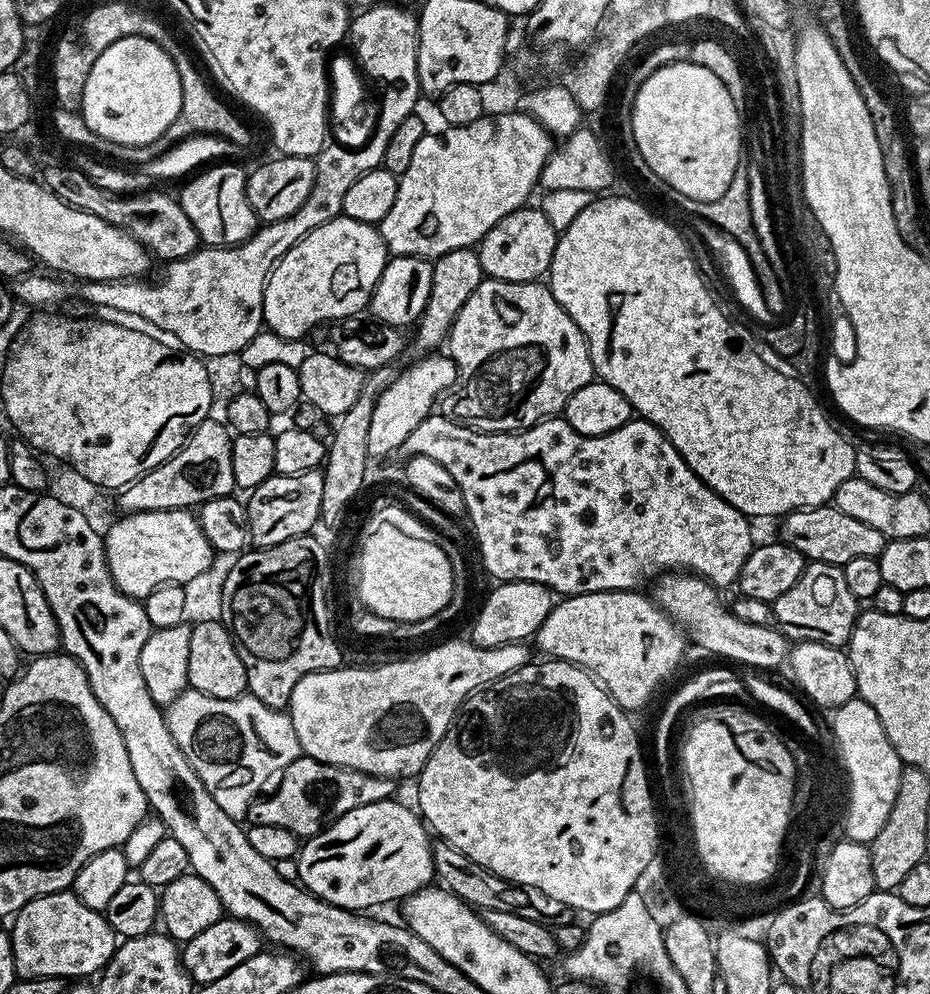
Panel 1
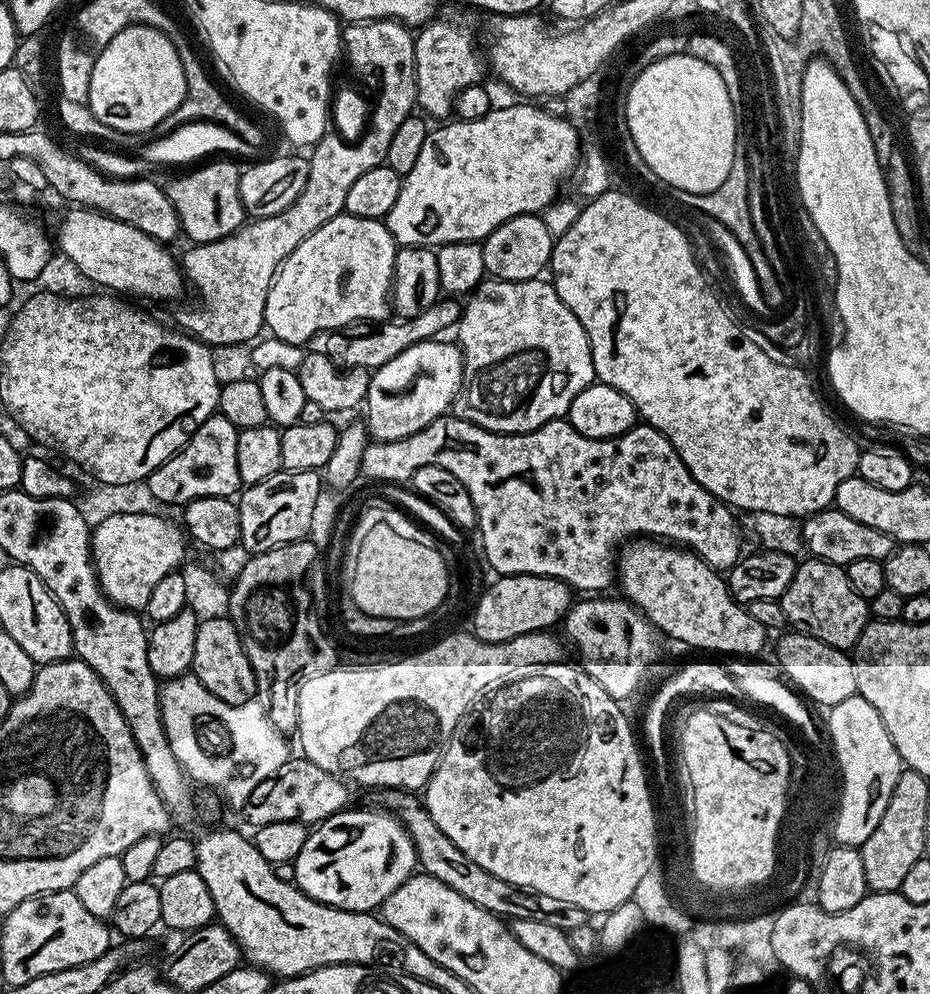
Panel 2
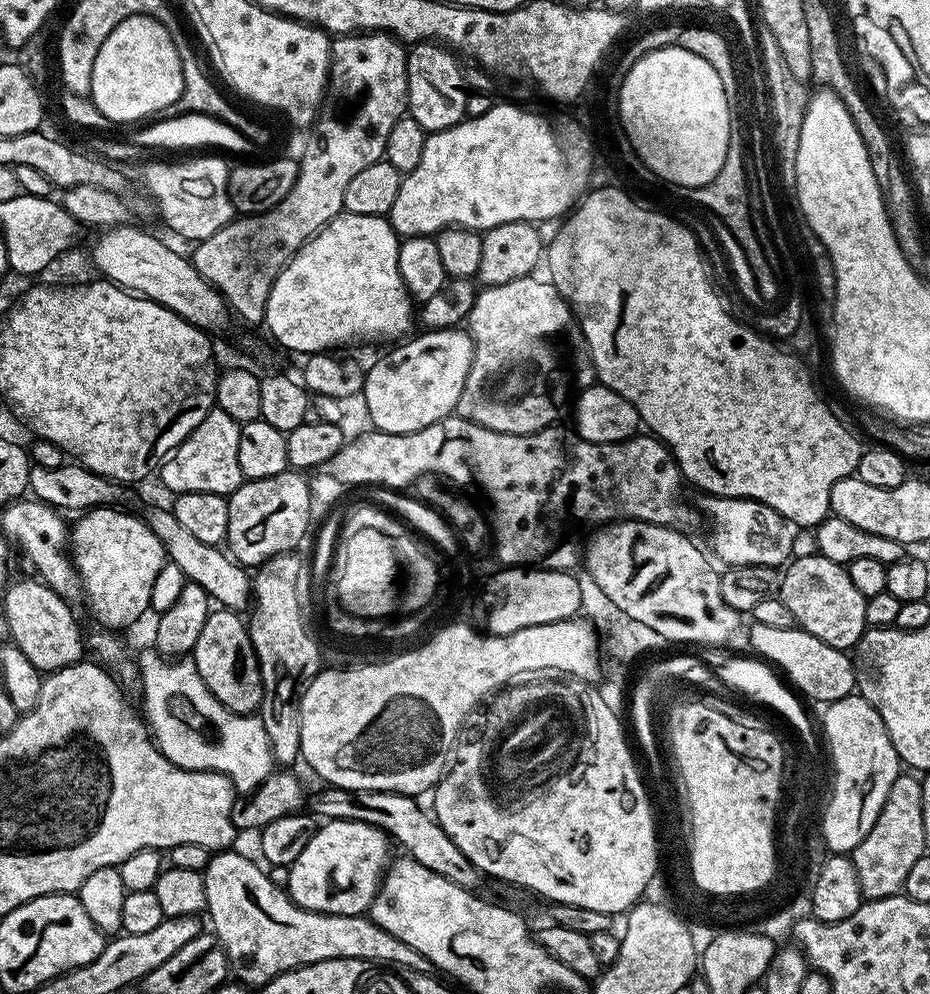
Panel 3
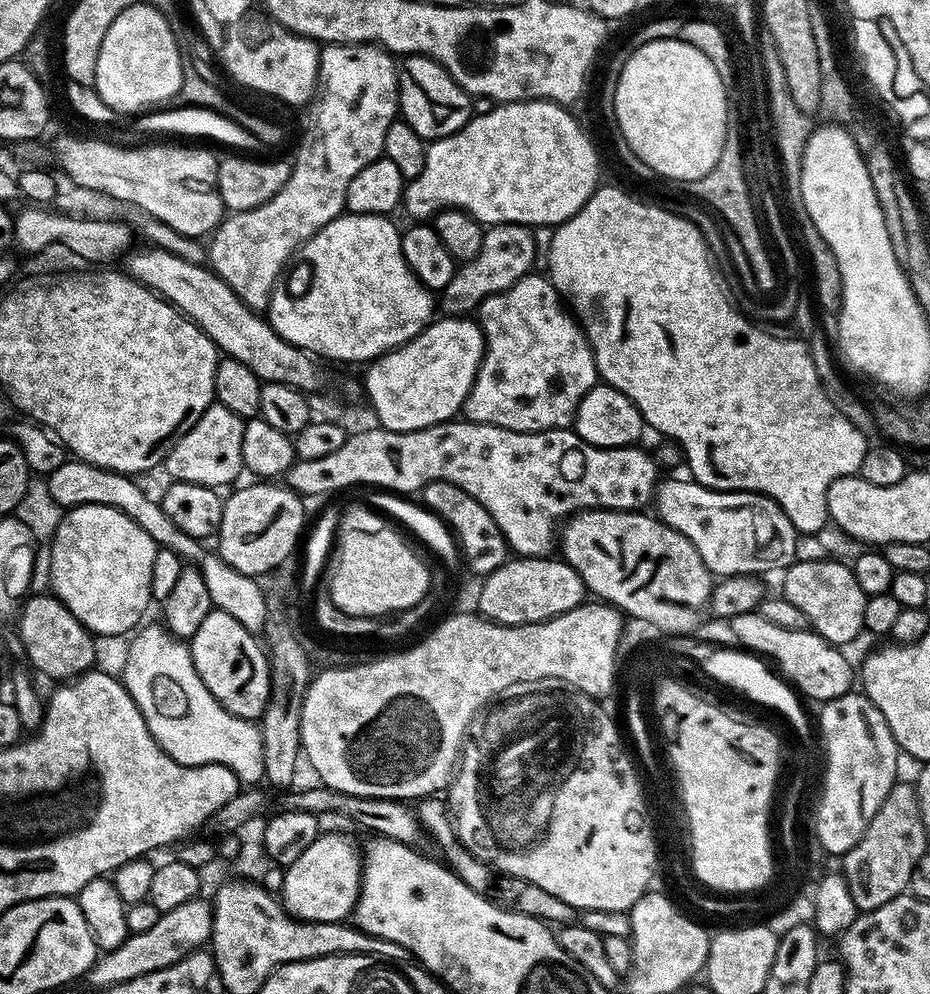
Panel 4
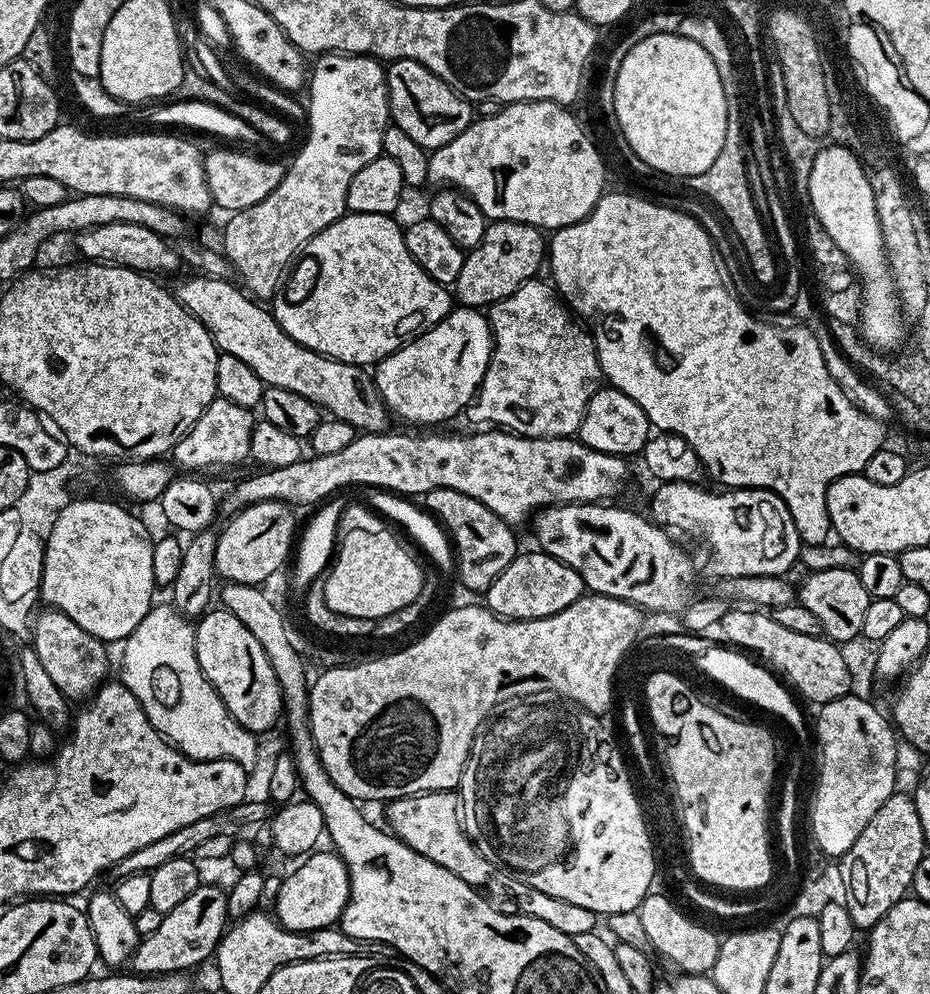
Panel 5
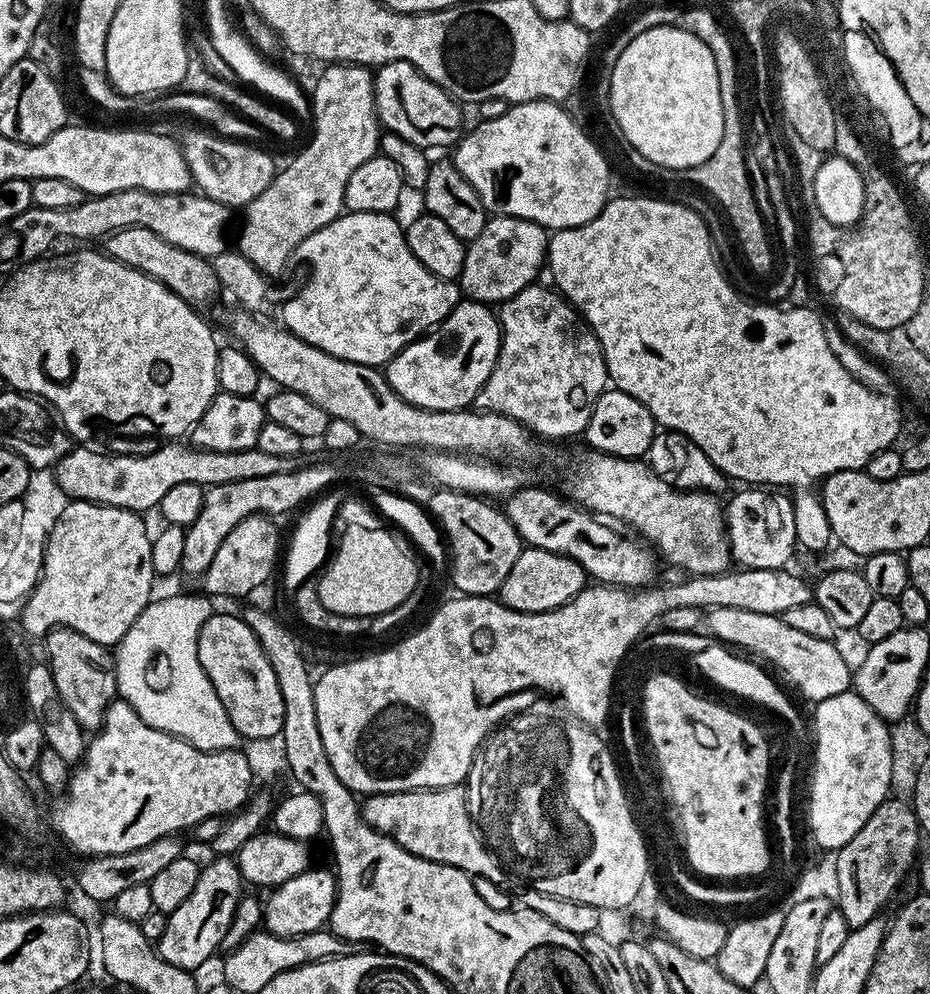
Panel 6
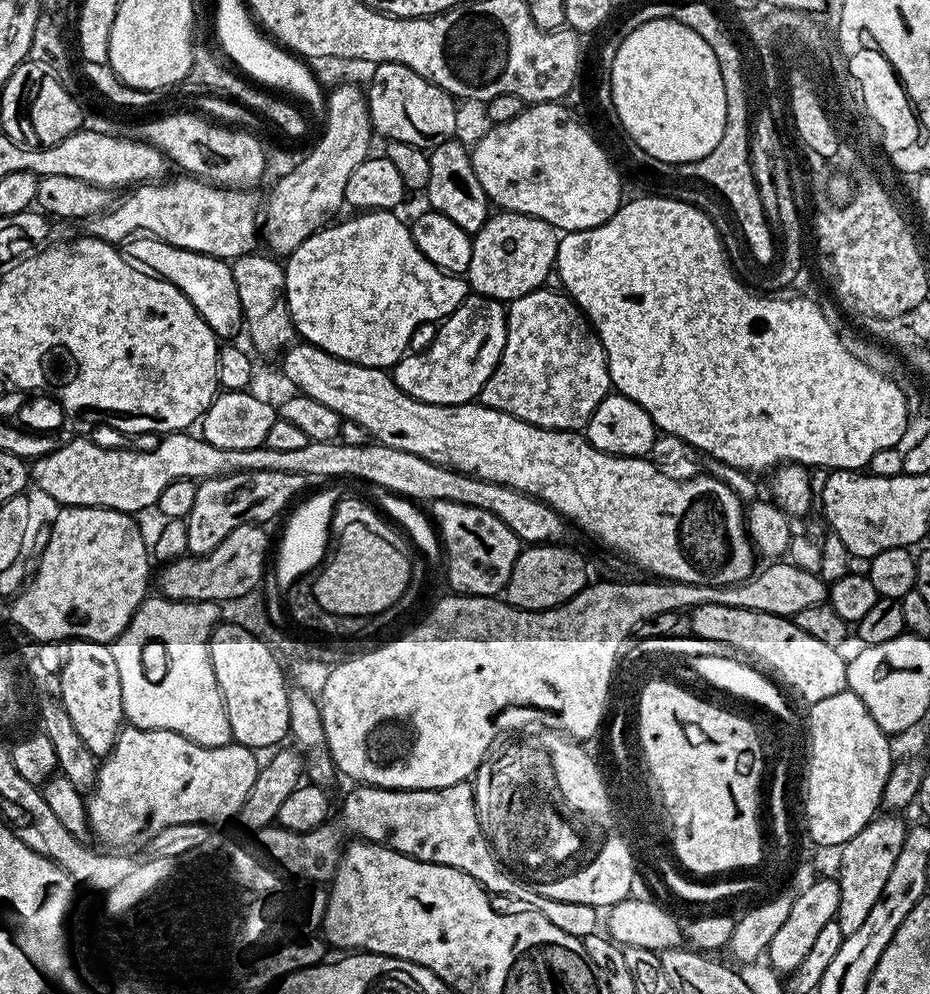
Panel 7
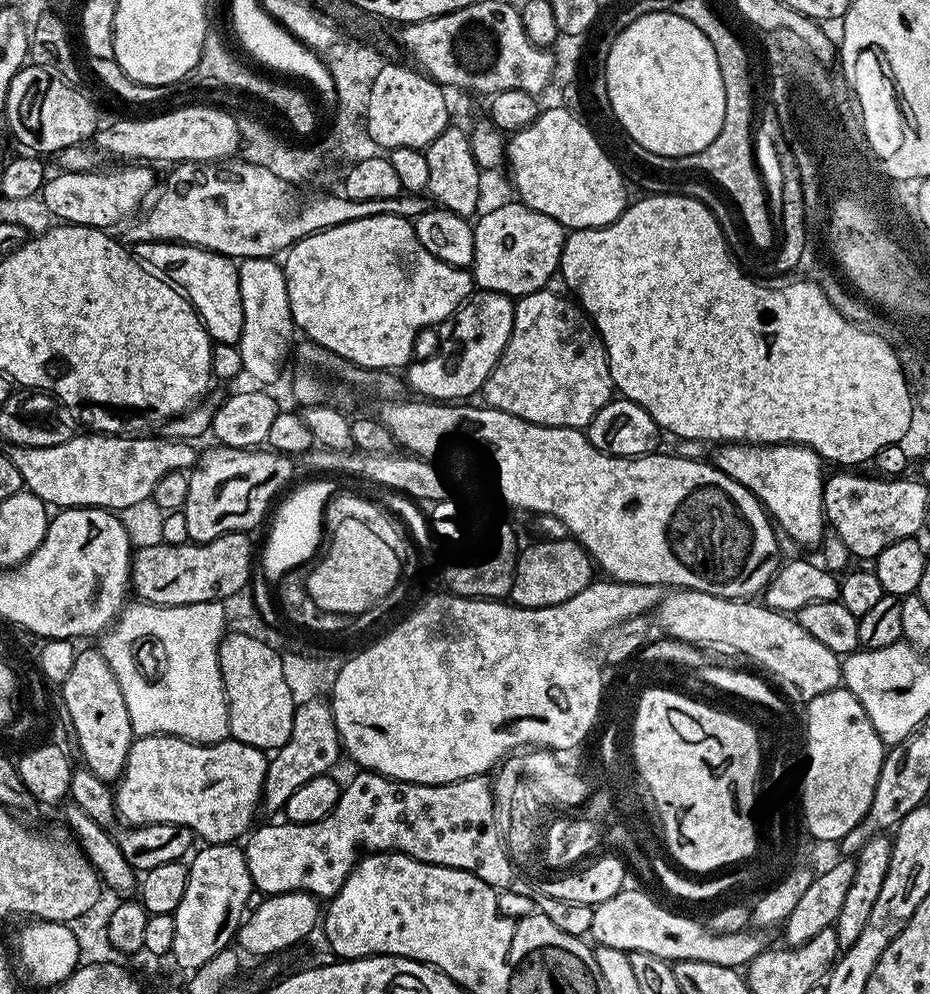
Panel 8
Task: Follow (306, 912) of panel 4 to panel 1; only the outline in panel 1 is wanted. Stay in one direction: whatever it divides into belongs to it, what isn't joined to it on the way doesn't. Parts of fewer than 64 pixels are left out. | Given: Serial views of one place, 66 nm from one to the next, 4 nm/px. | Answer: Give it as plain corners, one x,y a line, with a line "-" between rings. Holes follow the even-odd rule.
396,798
374,802
370,806
358,806
316,836
309,836
303,841
298,852
297,868
300,871
299,883
313,896
325,900
339,908
349,910
372,910
379,904
388,904
391,900
403,901
406,896
413,896
420,888
427,888
433,883
432,846
429,829
415,811
412,812

